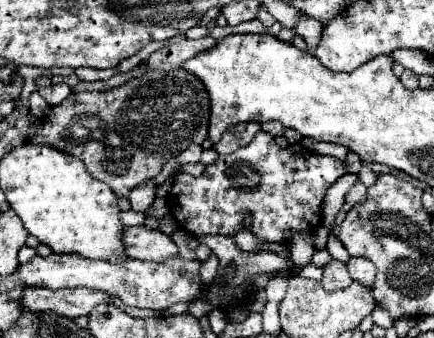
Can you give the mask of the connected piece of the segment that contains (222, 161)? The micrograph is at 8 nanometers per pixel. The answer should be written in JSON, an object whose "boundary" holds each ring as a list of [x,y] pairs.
{"boundary":[[[260,130],[250,146],[230,156],[220,156],[214,164],[206,166],[200,178],[180,174],[170,190],[172,204],[168,206],[180,226],[196,236],[230,236],[240,230],[244,212],[250,210],[254,216],[250,232],[260,242],[286,244],[294,232],[314,232],[322,224],[324,194],[344,174],[342,160],[310,152],[304,156],[300,144],[282,150],[272,134]]]}

